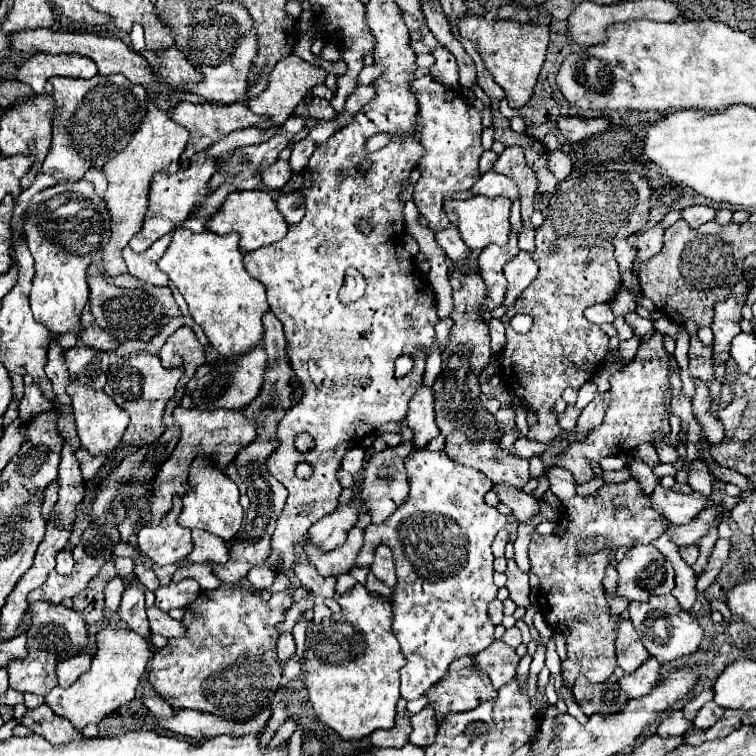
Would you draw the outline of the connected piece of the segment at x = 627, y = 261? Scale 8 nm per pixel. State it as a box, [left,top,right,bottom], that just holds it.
[615,241,635,273]

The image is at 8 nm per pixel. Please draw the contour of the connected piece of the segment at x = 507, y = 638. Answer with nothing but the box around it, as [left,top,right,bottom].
[501,627,521,647]

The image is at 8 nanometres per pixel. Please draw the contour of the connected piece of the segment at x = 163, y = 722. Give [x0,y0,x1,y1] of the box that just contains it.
[155,707,271,741]

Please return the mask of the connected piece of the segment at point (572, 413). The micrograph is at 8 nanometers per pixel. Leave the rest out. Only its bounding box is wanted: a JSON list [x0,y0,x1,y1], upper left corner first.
[559,407,579,431]

